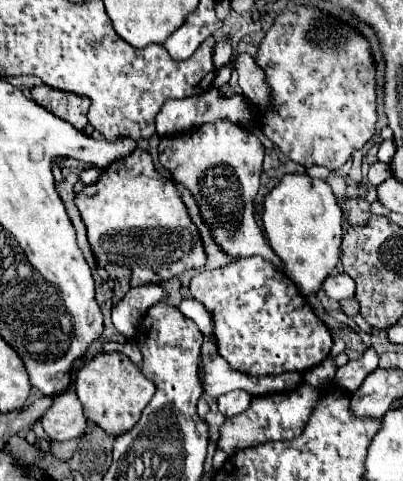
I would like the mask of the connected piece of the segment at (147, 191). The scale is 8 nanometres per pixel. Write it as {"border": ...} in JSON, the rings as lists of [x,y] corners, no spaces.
{"border":[[[136,149],[128,157],[110,163],[100,173],[96,183],[86,185],[76,195],[76,207],[86,223],[90,247],[100,267],[104,267],[106,263],[118,263],[128,267],[132,271],[132,281],[130,281],[132,287],[162,283],[188,269],[200,269],[202,265],[206,265],[206,251],[200,233],[190,219],[190,213],[180,197],[180,191],[176,189],[172,179],[166,179],[156,171],[150,153],[144,149]]]}

